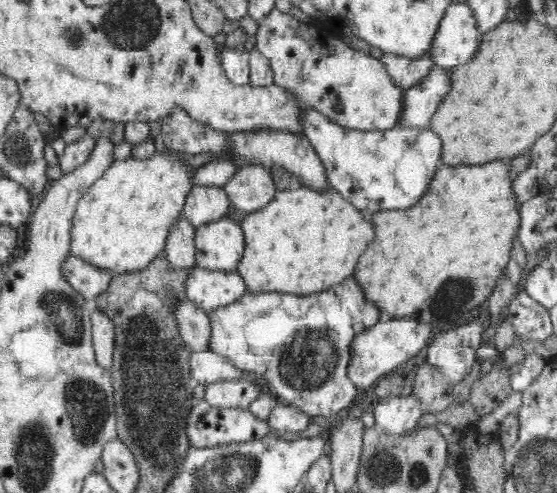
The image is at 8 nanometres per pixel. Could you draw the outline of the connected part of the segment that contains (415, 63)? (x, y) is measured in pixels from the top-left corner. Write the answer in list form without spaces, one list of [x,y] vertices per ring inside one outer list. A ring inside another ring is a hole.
[[[382,52],[380,59],[386,63],[390,75],[396,79],[396,84],[402,88],[402,95],[408,89],[419,84],[435,65],[434,59],[430,54],[409,58],[392,54],[392,52]]]

